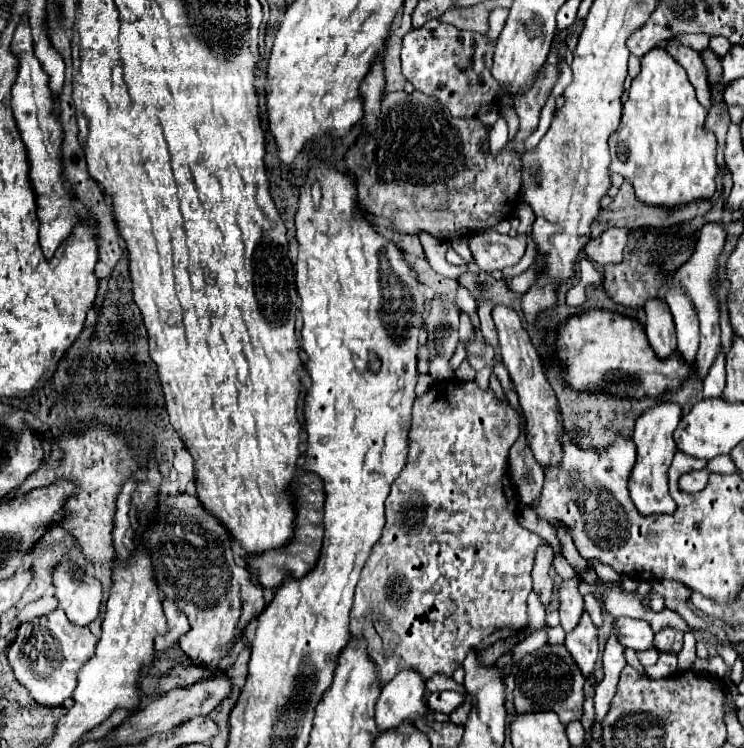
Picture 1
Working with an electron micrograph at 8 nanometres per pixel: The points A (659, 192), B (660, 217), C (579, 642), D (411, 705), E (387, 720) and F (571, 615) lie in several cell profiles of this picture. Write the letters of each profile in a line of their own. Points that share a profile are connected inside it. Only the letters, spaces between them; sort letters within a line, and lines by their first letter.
A
B
C
D E
F

